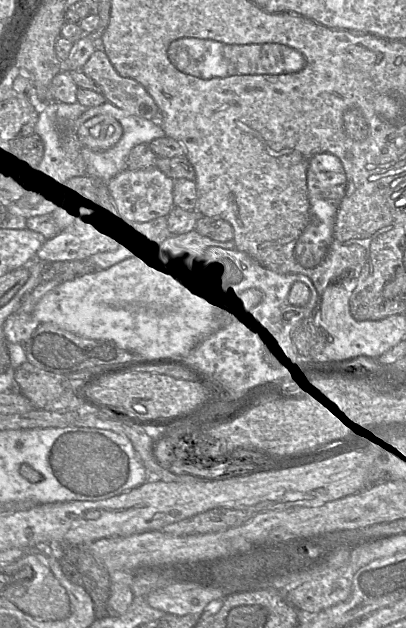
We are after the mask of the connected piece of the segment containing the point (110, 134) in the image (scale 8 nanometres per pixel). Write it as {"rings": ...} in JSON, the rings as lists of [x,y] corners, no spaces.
{"rings":[[[110,115],[94,116],[78,128],[81,145],[97,152],[112,148],[122,135],[121,124]]]}

